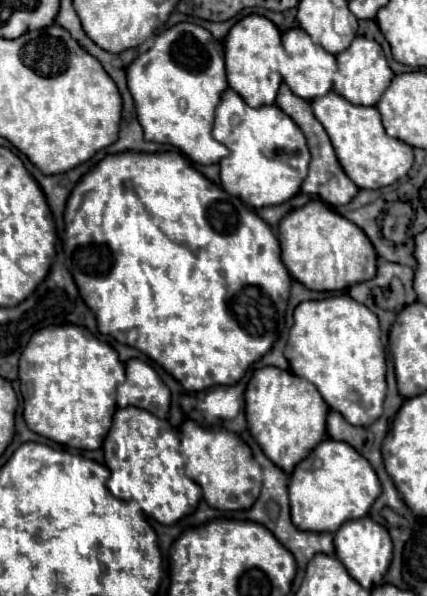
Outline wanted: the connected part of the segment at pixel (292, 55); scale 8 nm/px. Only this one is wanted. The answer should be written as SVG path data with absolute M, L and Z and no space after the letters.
M301 28L287 30L283 34L283 46L285 46L285 52L287 52L287 62L281 68L281 76L283 76L283 82L293 90L293 94L297 94L305 100L325 96L333 88L333 72L337 70L335 56L329 54L327 50L323 50L321 46L313 44L309 34Z

